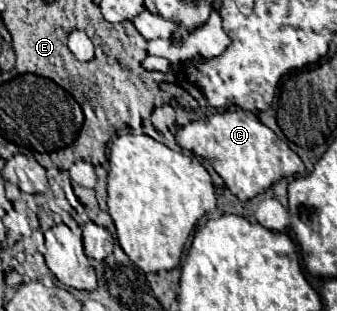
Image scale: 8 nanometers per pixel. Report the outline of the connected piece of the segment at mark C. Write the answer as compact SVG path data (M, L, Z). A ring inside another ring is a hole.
M241 108L215 112L207 120L189 122L187 126L177 130L175 140L181 148L201 158L207 158L213 164L215 172L223 178L225 186L239 200L255 198L281 178L305 174L303 160L287 146L287 142L281 140L263 122L259 122L254 112L244 111Z

